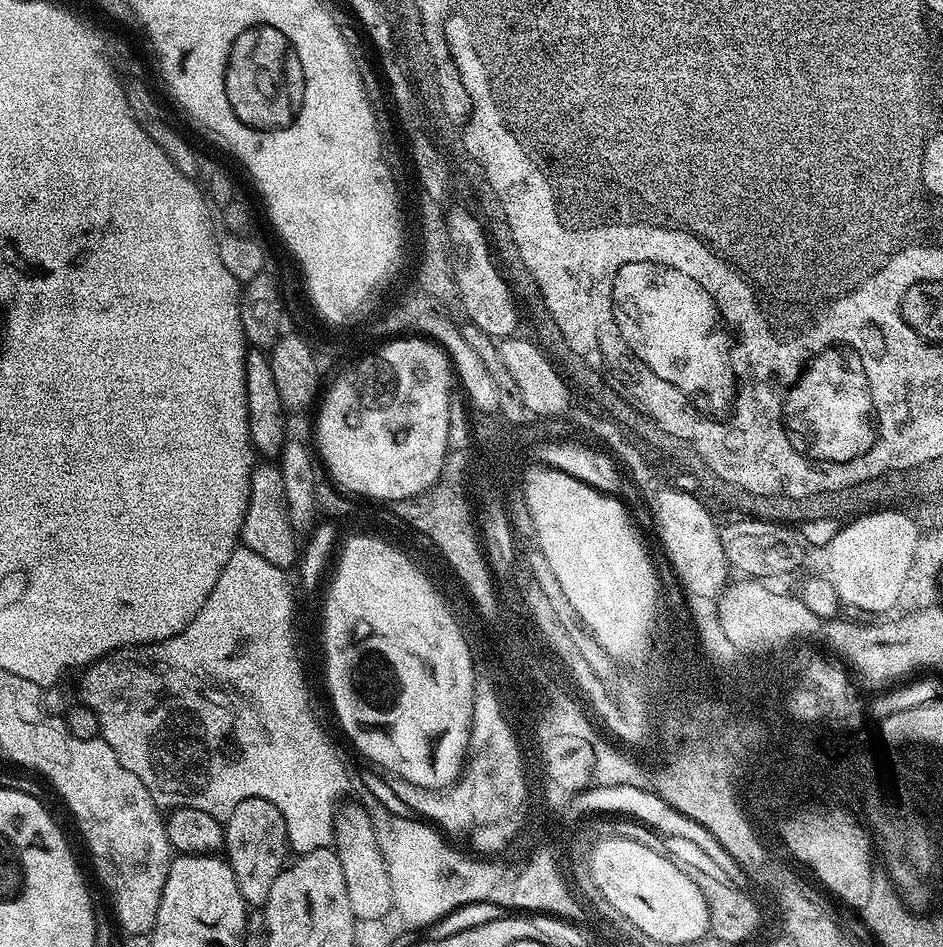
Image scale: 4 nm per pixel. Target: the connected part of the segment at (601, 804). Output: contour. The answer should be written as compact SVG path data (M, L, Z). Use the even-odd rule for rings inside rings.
M628 785L606 786L605 788L589 787L574 795L574 812L577 813L582 808L587 810L589 814L619 814L621 817L631 818L633 820L635 820L637 816L643 816L644 820L649 820L651 824L655 825L656 831L659 832L661 836L671 838L673 841L675 841L674 839L685 840L686 843L693 844L693 846L709 860L707 863L714 866L715 871L727 878L730 883L737 886L745 883L746 877L743 870L734 858L716 841L710 830L704 828L695 820L691 820L686 814L679 813L678 810L668 805L663 798L656 796L653 792Z

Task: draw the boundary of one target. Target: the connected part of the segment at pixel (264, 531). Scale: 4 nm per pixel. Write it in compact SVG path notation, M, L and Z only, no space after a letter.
M260 462L253 468L250 478L250 498L246 506L246 518L242 522L240 538L243 547L254 550L254 554L266 558L266 562L270 562L270 566L288 570L297 563L298 533L292 528L288 517L286 486L282 486L279 463Z

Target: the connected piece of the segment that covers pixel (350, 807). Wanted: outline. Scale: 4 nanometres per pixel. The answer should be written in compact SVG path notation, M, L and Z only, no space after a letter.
M344 802L337 807L334 818L334 850L338 854L338 862L342 862L342 875L346 878L346 894L350 894L350 910L354 910L357 921L364 919L382 919L393 911L390 874L387 873L386 862L383 861L382 852L378 848L374 829L370 824L370 818L360 803Z

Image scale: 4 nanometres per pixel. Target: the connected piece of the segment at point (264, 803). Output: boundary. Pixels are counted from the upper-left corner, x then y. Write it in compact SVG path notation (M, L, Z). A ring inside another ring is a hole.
M246 798L246 802L238 802L238 806L234 806L234 814L223 821L223 828L222 852L234 870L238 894L242 894L245 905L263 909L270 898L270 889L274 887L274 878L284 871L290 856L286 822L274 802L266 798Z

